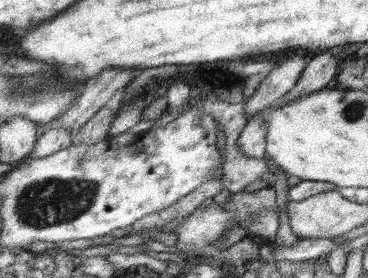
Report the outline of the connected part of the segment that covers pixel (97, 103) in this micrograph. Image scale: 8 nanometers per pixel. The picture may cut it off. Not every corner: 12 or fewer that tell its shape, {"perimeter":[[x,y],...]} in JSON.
{"perimeter":[[107,68],[49,127],[72,133],[104,108],[140,70]]}

